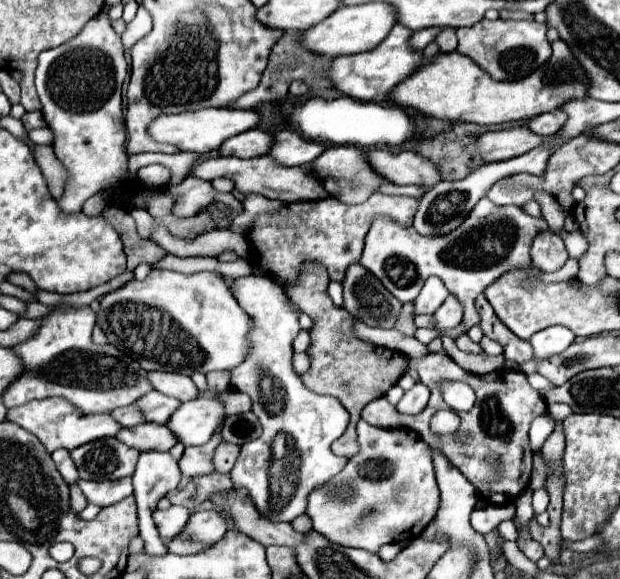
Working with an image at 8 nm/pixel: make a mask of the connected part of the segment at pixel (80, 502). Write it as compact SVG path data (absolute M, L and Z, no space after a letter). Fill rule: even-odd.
M73 484L73 486L71 486L71 508L73 508L73 512L79 514L85 506L87 506L85 496L81 496L81 490L77 488L77 484Z

